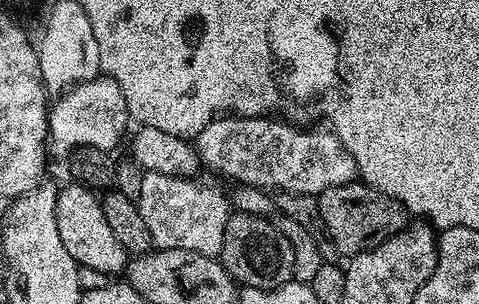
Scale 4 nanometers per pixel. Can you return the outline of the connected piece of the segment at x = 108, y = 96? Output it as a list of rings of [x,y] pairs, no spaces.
[[[99,75],[92,80],[78,82],[51,104],[47,112],[47,152],[54,162],[67,162],[70,154],[80,146],[92,146],[111,152],[121,141],[131,115],[120,85],[109,75]]]

